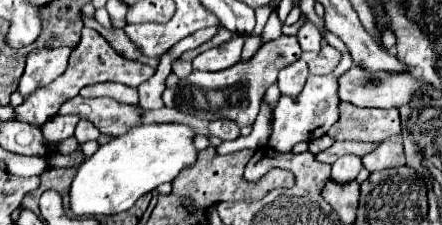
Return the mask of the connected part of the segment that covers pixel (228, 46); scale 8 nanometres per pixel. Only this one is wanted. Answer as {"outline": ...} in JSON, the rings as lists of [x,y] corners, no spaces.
{"outline":[[[233,36],[229,42],[225,42],[223,46],[205,50],[203,54],[199,54],[193,60],[193,68],[195,70],[209,70],[209,72],[217,72],[217,70],[225,70],[231,68],[233,64],[237,64],[241,60],[241,50],[243,50],[243,36]]]}

